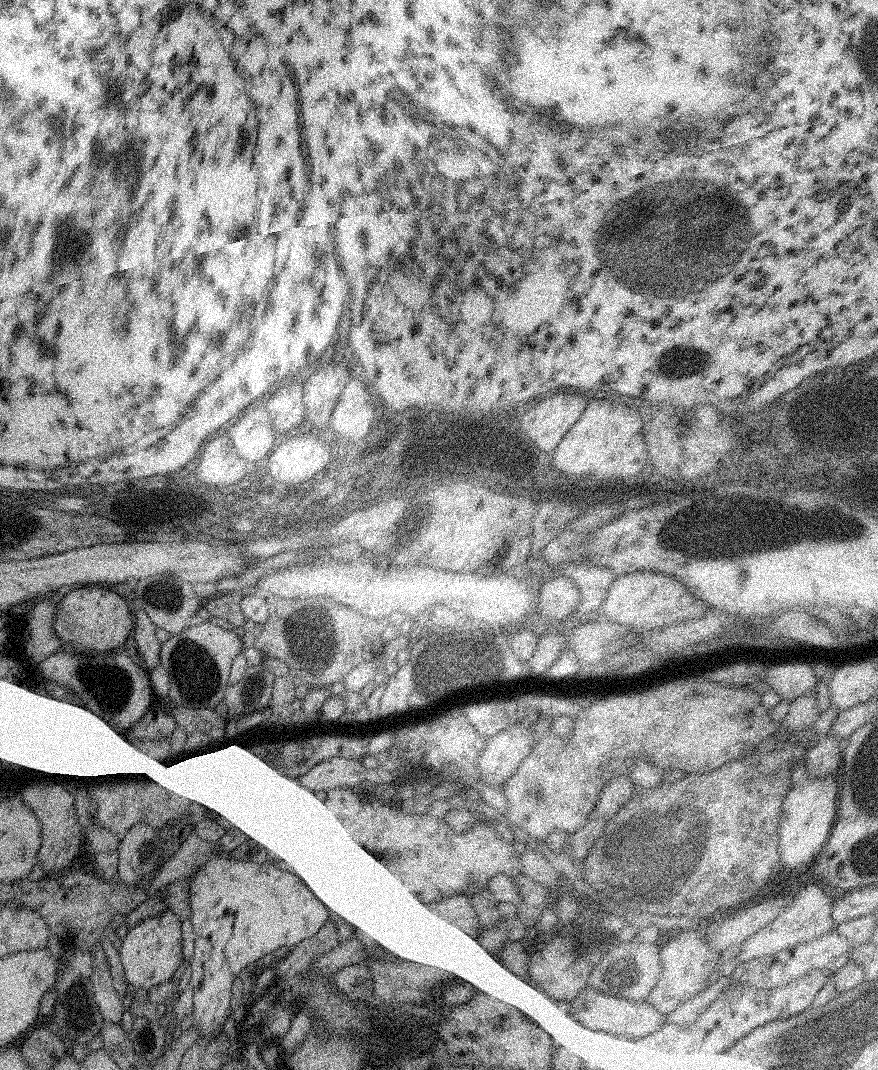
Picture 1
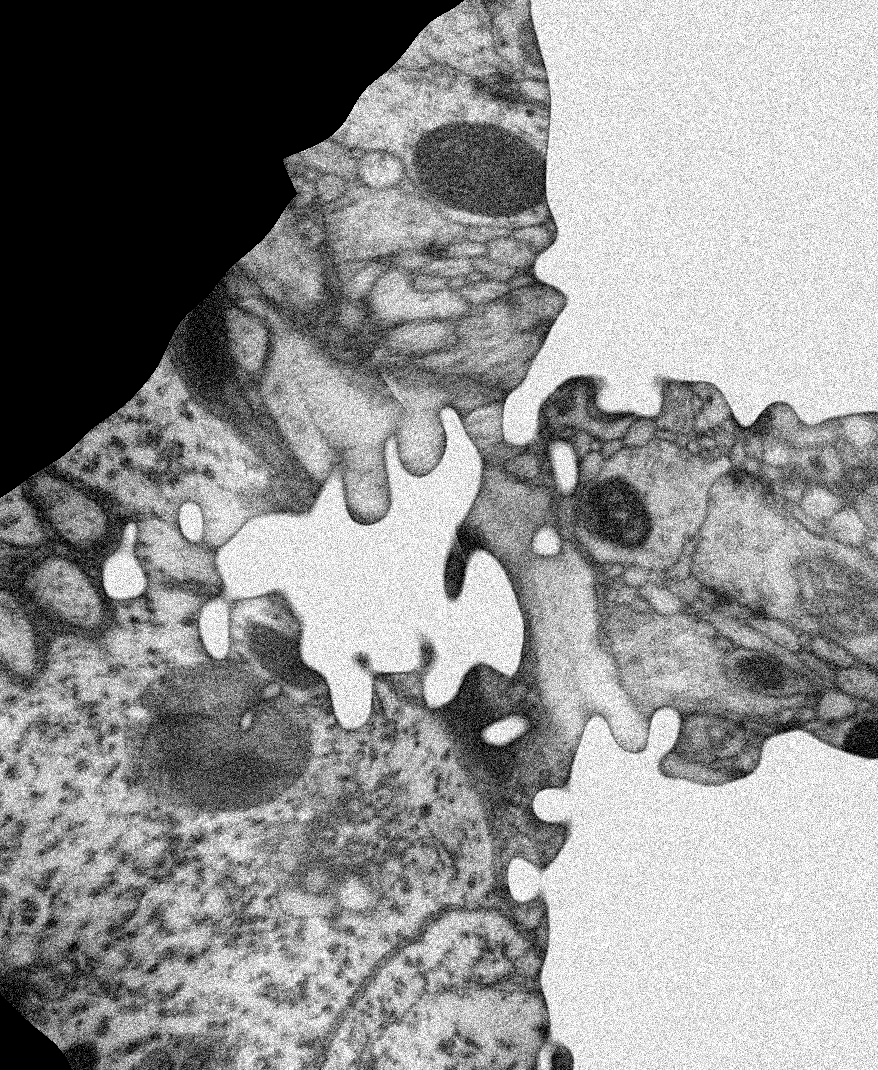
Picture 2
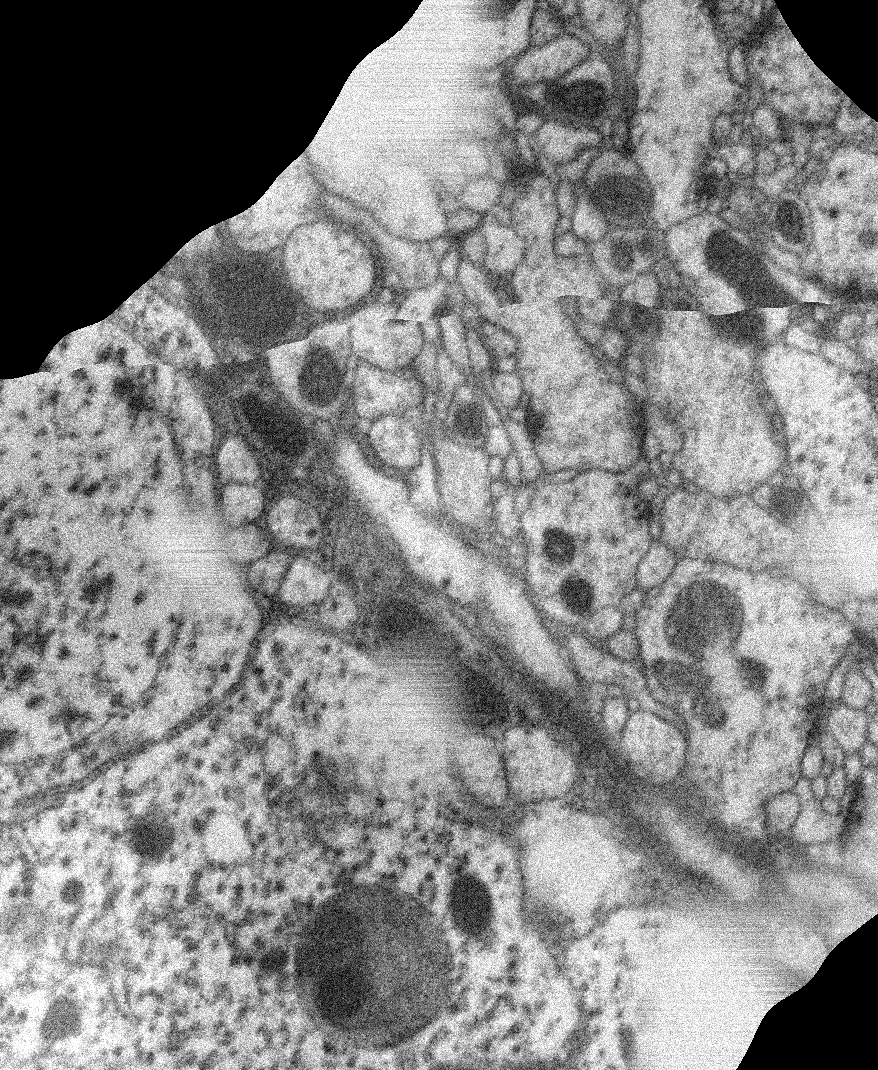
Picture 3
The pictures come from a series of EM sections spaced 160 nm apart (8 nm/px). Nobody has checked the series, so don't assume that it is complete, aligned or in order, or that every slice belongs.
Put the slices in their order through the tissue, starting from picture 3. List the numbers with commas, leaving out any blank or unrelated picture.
3, 2, 1

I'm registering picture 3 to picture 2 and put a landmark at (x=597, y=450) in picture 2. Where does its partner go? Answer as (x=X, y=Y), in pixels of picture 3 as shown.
(x=629, y=629)

